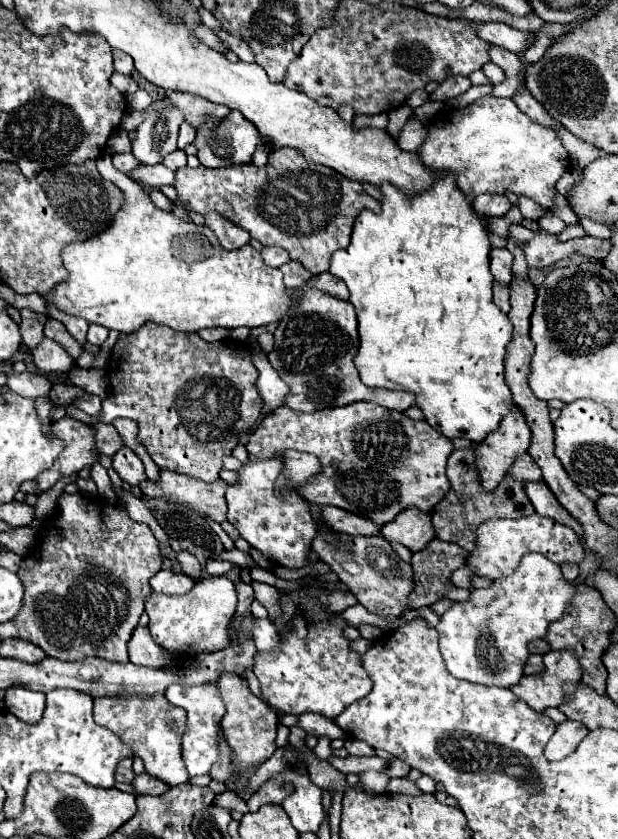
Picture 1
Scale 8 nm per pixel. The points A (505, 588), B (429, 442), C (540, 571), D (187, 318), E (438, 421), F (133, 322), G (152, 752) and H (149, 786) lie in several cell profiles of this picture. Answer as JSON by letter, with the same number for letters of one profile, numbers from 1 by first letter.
{"A":1,"B":2,"C":1,"D":3,"E":4,"F":3,"G":5,"H":6}

